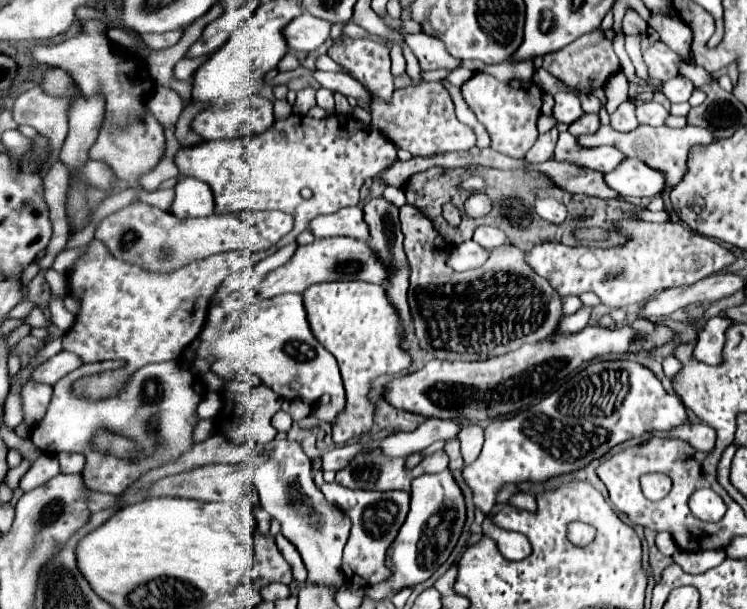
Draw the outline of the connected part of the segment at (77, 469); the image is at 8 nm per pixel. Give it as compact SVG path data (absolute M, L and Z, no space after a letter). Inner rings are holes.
M59 453L57 457L61 463L61 473L65 473L65 475L81 473L85 467L85 459L79 453Z

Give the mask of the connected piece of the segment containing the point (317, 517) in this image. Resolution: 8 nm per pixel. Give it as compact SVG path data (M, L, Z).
M271 441L267 445L251 445L249 461L255 467L253 485L259 493L261 507L279 521L283 537L287 537L299 551L307 567L307 583L341 589L341 553L349 539L351 519L333 503L325 499L319 487L313 483L313 465L295 441Z

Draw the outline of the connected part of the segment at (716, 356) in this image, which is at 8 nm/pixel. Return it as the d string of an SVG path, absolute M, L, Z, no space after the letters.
M713 317L707 321L707 325L699 331L697 335L697 345L695 345L695 359L707 365L717 365L721 363L721 349L725 343L725 329L731 323L727 323L727 319L723 317Z

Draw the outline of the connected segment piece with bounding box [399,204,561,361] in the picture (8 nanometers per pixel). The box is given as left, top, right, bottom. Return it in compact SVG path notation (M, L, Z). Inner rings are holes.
M405 204L399 209L399 219L401 231L405 235L405 253L411 267L409 307L413 315L415 335L423 351L431 353L435 359L445 361L487 361L491 357L501 357L509 351L517 351L523 343L537 343L539 339L545 339L547 335L551 335L551 331L555 331L561 319L561 297L543 277L535 275L535 271L527 267L527 263L523 261L525 253L517 253L507 245L493 251L485 265L465 273L455 273L445 265L451 245L441 239L441 235L431 227L431 221L425 215Z

